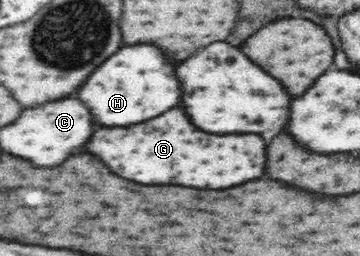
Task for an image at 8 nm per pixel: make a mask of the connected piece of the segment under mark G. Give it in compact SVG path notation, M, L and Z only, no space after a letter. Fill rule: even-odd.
M172 109L158 119L138 123L136 127L122 129L102 129L96 133L92 143L92 151L100 153L104 163L124 179L138 181L142 185L182 185L182 187L206 187L206 189L222 189L222 187L238 187L248 183L250 179L264 177L262 163L266 163L266 143L258 135L212 135L206 131L198 131L182 111Z

